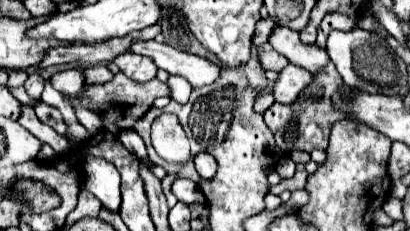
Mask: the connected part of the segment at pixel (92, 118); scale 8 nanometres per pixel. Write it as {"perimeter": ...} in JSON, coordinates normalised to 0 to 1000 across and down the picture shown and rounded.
{"perimeter":[[[185,463],[185,506],[190,506],[195,541],[210,550],[215,593],[229,593],[239,567],[249,567],[249,524],[244,524],[244,506],[234,489],[205,481],[205,463]]]}

